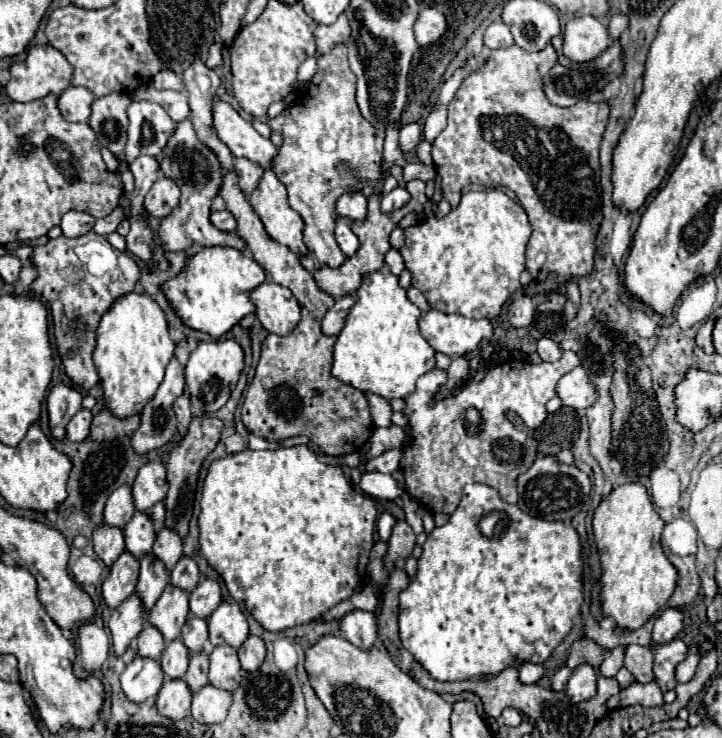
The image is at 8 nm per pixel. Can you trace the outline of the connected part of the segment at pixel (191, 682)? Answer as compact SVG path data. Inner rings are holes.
M200 652L200 656L190 656L190 666L184 676L184 682L194 694L208 684L208 654L206 652Z

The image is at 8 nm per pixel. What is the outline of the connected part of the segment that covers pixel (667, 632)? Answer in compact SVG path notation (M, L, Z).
M668 608L664 610L654 624L654 632L652 632L652 640L654 644L666 644L670 640L676 638L676 634L682 630L682 620L684 614L676 608Z

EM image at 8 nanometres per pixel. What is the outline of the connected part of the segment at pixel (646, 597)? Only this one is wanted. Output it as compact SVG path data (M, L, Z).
M624 484L610 492L594 512L594 540L600 554L600 610L622 630L642 628L670 600L678 572L660 548L664 520L656 514L642 484Z

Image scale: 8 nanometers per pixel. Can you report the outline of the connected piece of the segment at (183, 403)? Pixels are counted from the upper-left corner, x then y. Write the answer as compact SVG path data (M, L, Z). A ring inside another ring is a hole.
M182 394L176 404L174 404L174 412L176 412L176 418L178 418L178 424L188 428L190 420L192 420L192 414L190 414L190 400L186 394Z

